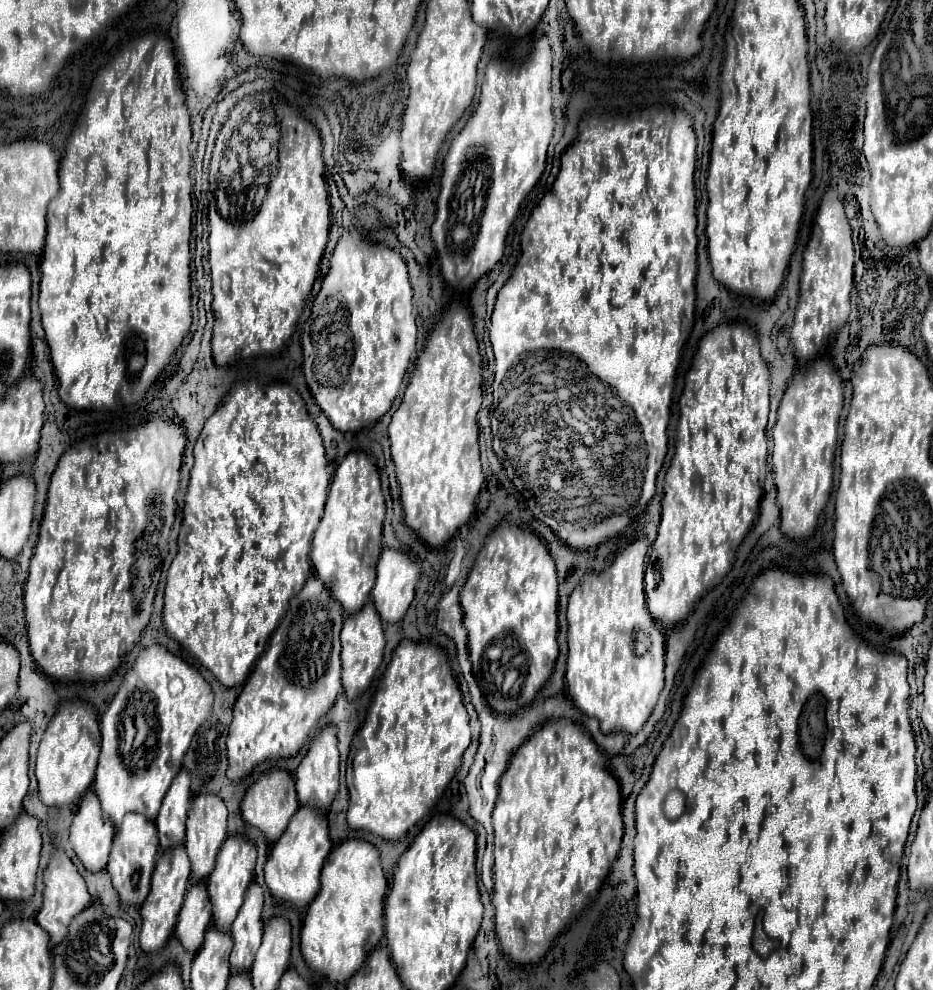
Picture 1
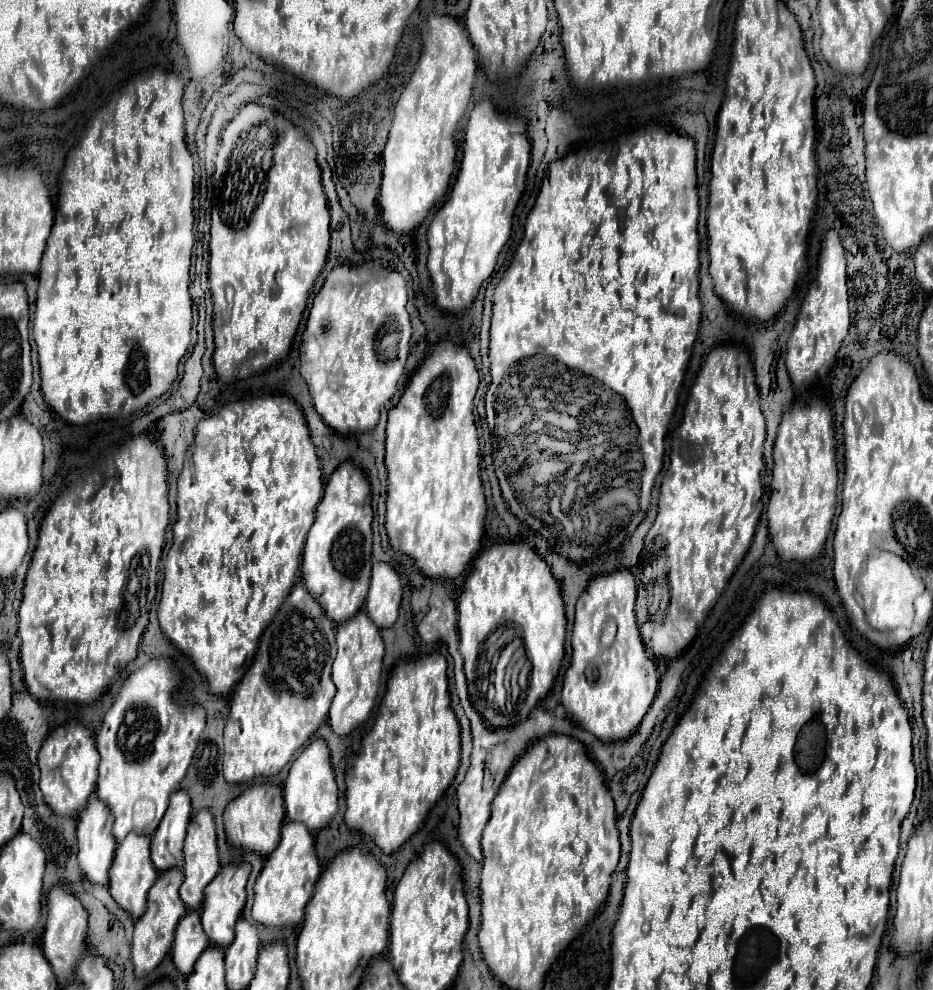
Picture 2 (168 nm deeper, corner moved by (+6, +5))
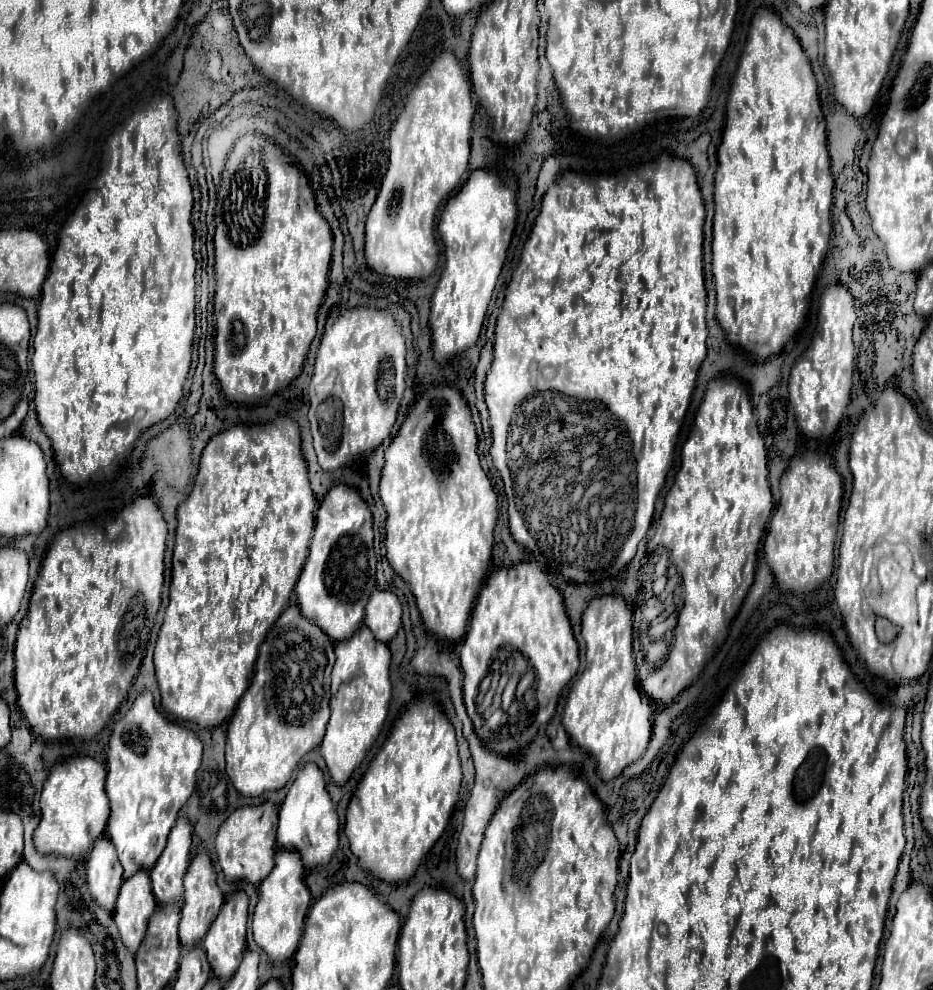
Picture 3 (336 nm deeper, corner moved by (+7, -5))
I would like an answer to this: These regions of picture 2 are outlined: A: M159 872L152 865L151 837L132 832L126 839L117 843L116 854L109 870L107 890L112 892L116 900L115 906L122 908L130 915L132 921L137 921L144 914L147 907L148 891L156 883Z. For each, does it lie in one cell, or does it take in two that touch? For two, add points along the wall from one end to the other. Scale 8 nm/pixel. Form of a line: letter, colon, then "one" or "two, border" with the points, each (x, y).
A: one

